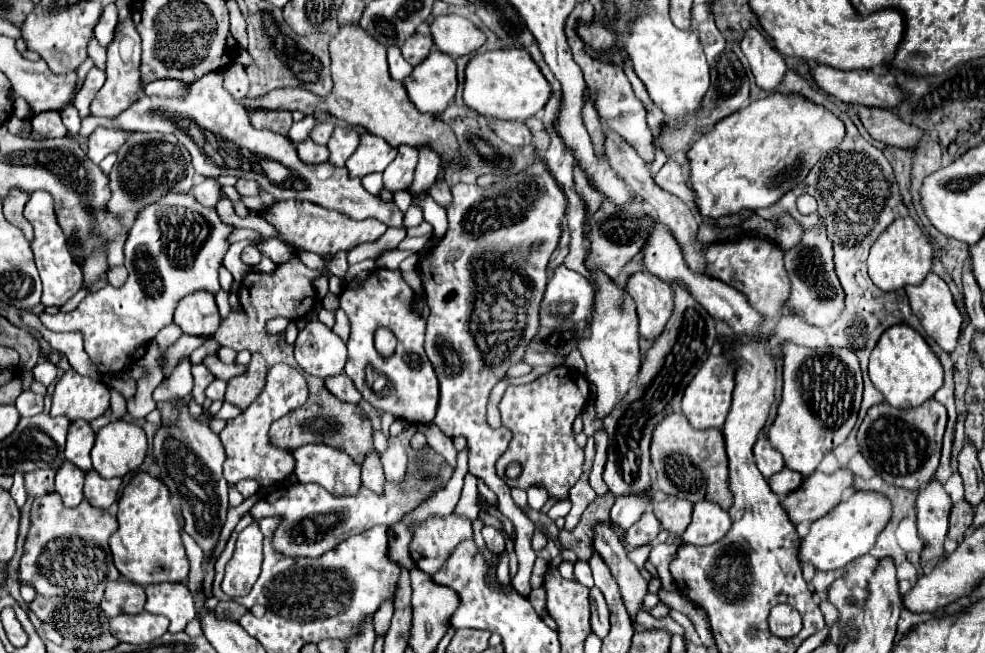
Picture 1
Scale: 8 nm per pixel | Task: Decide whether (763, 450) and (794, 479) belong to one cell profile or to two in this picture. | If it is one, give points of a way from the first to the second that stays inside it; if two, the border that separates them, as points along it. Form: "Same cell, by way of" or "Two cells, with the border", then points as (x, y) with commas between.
Two cells, with the border (768, 481), (771, 479), (771, 476), (774, 476), (775, 474), (777, 474), (777, 472), (780, 472), (785, 467)

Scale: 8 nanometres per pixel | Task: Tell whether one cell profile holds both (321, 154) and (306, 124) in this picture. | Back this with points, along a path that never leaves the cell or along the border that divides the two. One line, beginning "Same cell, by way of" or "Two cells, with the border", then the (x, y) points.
Two cells, with the border (296, 145), (299, 145), (301, 142), (304, 142), (305, 140), (308, 140), (311, 137)

